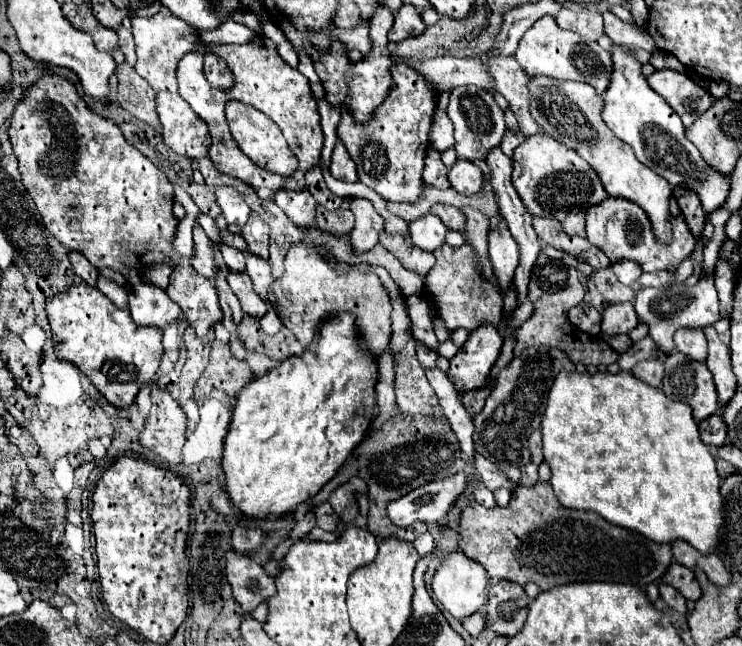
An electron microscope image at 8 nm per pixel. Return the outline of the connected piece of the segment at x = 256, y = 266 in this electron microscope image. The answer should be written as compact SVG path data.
M244 251L244 253L246 253L246 273L250 275L250 279L254 283L254 291L264 301L268 301L268 285L272 285L272 281L274 281L272 269L264 257L250 253L250 251Z

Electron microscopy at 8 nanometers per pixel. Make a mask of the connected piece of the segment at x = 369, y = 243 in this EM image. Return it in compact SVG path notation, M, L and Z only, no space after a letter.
M346 197L348 209L354 213L356 223L350 233L350 243L356 253L370 251L378 243L378 235L384 227L382 217L376 213L372 201L362 197Z

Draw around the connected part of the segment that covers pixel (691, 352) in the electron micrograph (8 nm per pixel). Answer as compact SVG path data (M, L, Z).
M680 329L674 333L674 345L680 353L686 353L692 359L704 361L708 353L706 337L702 329Z

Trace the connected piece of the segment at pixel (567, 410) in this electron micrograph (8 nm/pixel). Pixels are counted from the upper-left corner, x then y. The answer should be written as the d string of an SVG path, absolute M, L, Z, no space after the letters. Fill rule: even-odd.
M560 371L554 379L554 385L548 393L546 411L542 415L542 441L544 441L544 461L548 463L552 471L550 485L554 487L554 493L558 501L568 509L584 509L584 511L596 511L606 521L612 521L616 525L624 525L626 529L638 529L638 533L644 533L646 537L652 537L652 541L672 543L674 539L684 539L692 547L696 547L700 553L708 553L718 545L718 529L722 525L722 497L720 497L720 477L716 473L716 463L708 447L702 443L698 435L698 423L692 417L692 407L688 403L672 401L668 399L660 389L640 381L638 377L632 377L632 371L596 371L596 373L578 373L578 371Z

